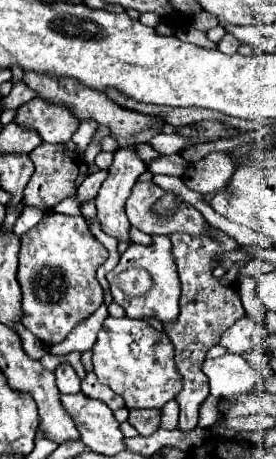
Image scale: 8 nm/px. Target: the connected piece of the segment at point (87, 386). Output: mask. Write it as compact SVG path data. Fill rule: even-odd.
M92 372L82 380L82 392L84 392L86 396L90 396L90 398L96 398L96 400L106 402L112 410L118 410L118 408L124 408L124 406L126 406L124 400L122 400L122 396L118 396L118 394L116 394L114 390L110 390L108 386L100 384L98 378L96 378Z

